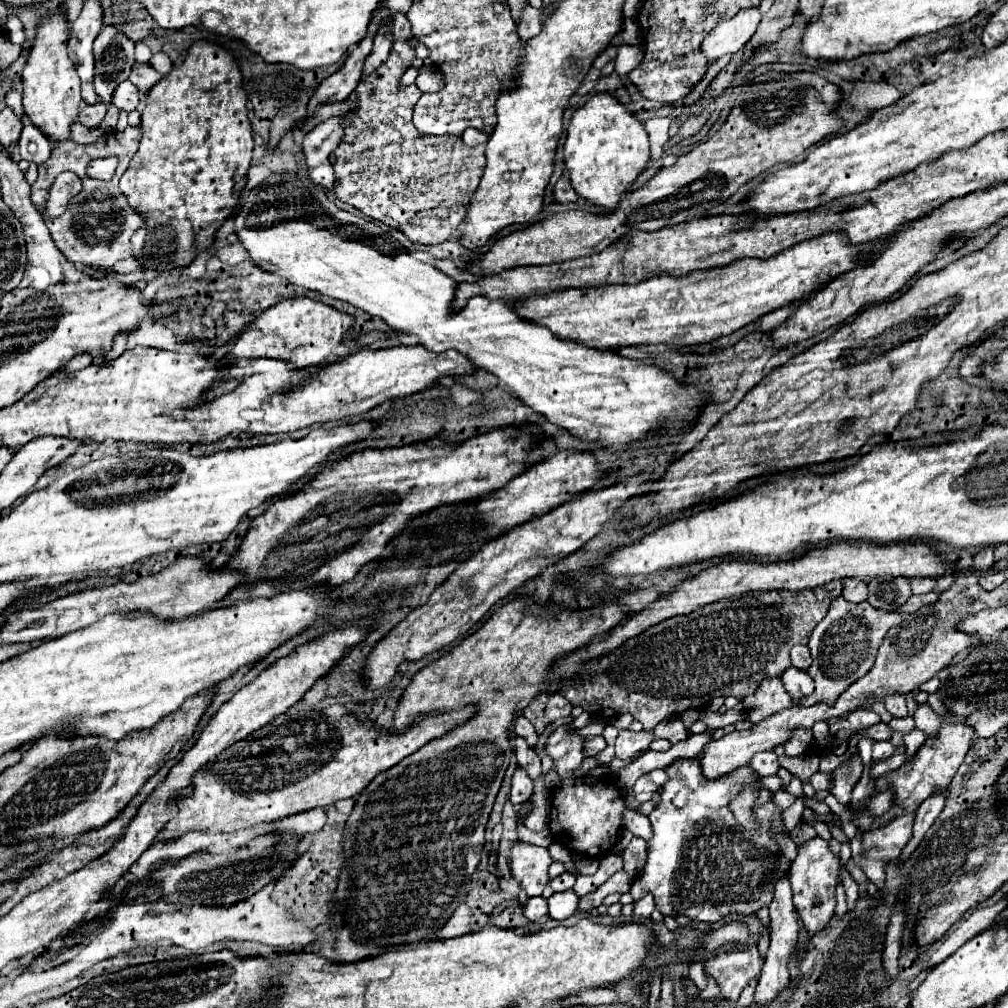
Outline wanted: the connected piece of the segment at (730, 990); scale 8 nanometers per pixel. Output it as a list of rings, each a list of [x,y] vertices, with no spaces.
[[[749,945],[747,949],[743,949],[743,953],[719,955],[715,957],[715,961],[707,961],[705,971],[715,977],[721,993],[735,1003],[747,981],[759,977],[761,965],[763,961],[757,953],[757,947]]]

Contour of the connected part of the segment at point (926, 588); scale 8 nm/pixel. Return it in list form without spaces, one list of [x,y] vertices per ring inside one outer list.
[[[917,577],[917,579],[909,579],[911,583],[911,591],[913,593],[929,593],[935,589],[935,579],[933,577]]]

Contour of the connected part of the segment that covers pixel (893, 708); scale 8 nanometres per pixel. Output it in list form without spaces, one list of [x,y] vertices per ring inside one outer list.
[[[893,693],[885,697],[885,707],[893,717],[907,717],[907,707],[905,707],[905,697],[901,693]]]

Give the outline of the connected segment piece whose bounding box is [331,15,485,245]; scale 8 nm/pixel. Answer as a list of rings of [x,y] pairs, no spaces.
[[[405,15],[393,21],[393,33],[397,33],[397,41],[393,45],[393,53],[389,55],[389,59],[377,69],[377,73],[369,75],[365,83],[359,83],[347,101],[337,103],[335,107],[337,115],[345,115],[347,109],[359,99],[359,111],[351,117],[339,147],[331,153],[331,165],[335,169],[335,183],[331,191],[337,195],[339,201],[345,201],[357,207],[359,211],[363,211],[365,215],[379,219],[389,227],[399,229],[413,243],[437,245],[451,239],[457,231],[457,225],[465,219],[471,195],[477,189],[479,179],[483,175],[485,145],[467,149],[461,137],[431,137],[431,135],[419,133],[413,127],[411,113],[413,113],[413,105],[421,97],[421,91],[417,89],[417,85],[399,87],[401,75],[407,71],[407,67],[415,59],[413,47],[405,43],[407,37],[413,37],[411,25]]]

